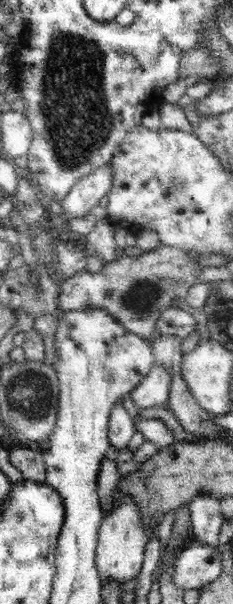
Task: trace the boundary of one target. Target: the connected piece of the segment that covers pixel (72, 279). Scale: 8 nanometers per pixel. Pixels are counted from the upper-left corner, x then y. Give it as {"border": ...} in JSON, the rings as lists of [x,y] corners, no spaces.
{"border":[[[160,243],[155,250],[144,252],[137,257],[126,255],[119,260],[103,262],[100,272],[91,273],[87,269],[76,272],[61,284],[56,305],[64,312],[76,309],[101,309],[113,317],[123,328],[145,339],[151,345],[159,334],[157,320],[161,317],[163,310],[175,307],[175,302],[186,300],[189,288],[198,283],[197,274],[200,270],[202,268],[197,255]]]}

